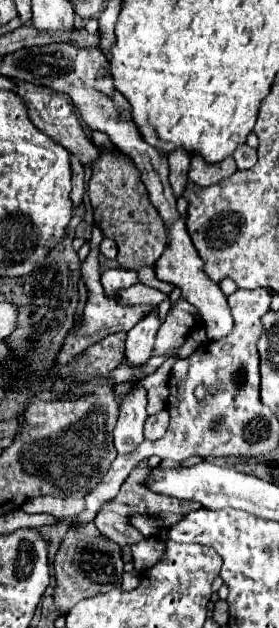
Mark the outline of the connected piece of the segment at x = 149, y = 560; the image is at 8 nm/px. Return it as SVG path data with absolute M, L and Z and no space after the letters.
M159 537L144 539L131 547L134 569L138 573L153 567L165 553L164 542Z

